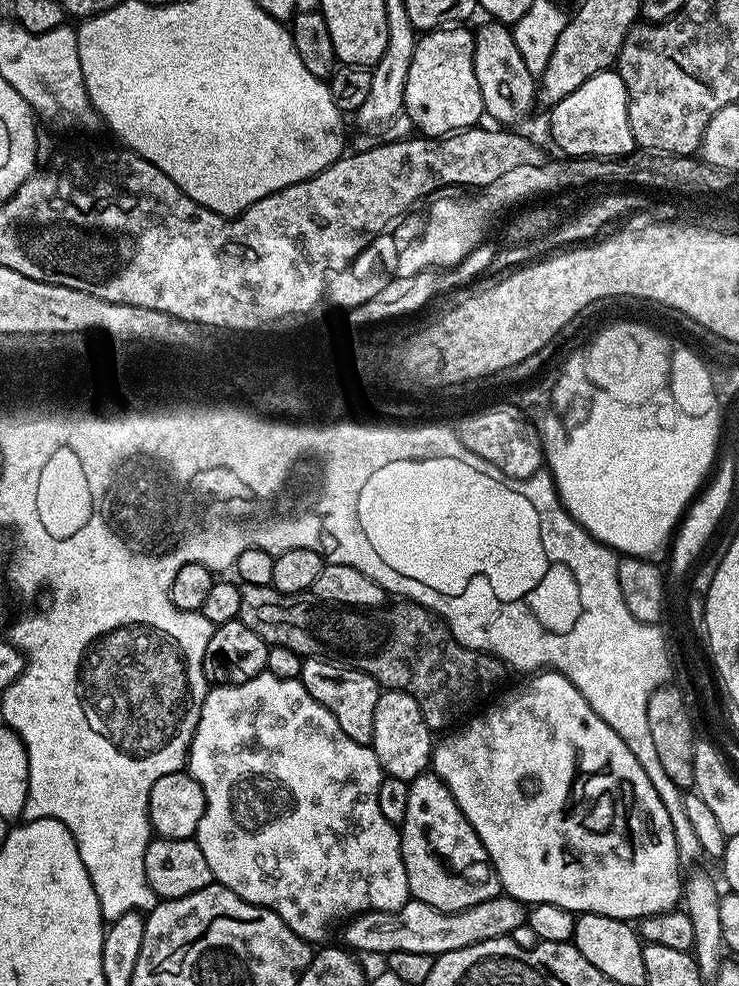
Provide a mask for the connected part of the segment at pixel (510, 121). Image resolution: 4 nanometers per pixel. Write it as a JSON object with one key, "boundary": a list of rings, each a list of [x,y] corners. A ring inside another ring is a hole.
{"boundary":[[[489,19],[474,32],[474,78],[478,78],[478,90],[482,90],[482,102],[485,113],[497,120],[500,126],[516,126],[516,123],[527,114],[538,98],[538,80],[526,66],[518,46],[514,46],[511,27],[501,24],[499,20]]]}

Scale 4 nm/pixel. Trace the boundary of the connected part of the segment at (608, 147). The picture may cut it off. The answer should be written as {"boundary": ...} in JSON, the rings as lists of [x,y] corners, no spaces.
{"boundary":[[[619,71],[599,72],[594,78],[586,78],[574,94],[566,94],[562,102],[551,105],[550,112],[548,128],[552,131],[553,142],[565,157],[619,158],[638,148],[630,130],[628,95]]]}

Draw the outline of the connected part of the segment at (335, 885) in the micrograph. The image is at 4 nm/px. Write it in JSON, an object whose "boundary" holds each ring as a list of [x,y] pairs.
{"boundary":[[[262,671],[241,684],[224,682],[221,685],[221,688],[209,687],[202,702],[198,726],[194,730],[192,745],[188,747],[186,761],[186,770],[206,794],[206,810],[198,822],[194,839],[210,866],[213,881],[234,890],[238,898],[278,914],[278,918],[282,918],[282,922],[286,922],[294,934],[309,942],[322,939],[324,931],[339,916],[351,918],[359,916],[361,912],[393,912],[403,906],[410,898],[410,893],[406,882],[406,866],[402,862],[400,830],[397,825],[386,822],[378,806],[382,769],[374,750],[369,745],[354,742],[354,738],[346,738],[342,726],[338,726],[338,718],[334,718],[334,714],[330,714],[322,702],[310,698],[306,686],[298,678],[276,678],[274,674]]]}

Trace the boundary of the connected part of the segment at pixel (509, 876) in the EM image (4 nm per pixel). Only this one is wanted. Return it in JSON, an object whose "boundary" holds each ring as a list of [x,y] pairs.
{"boundary":[[[541,670],[521,680],[524,681],[517,688],[510,689],[497,704],[490,705],[481,716],[473,715],[467,721],[469,724],[456,737],[448,736],[452,734],[441,735],[444,737],[441,740],[439,737],[432,749],[430,765],[431,771],[435,772],[436,777],[450,790],[454,802],[458,802],[470,826],[474,826],[482,846],[486,846],[486,854],[498,874],[503,895],[512,896],[525,906],[549,904],[562,906],[562,910],[570,910],[573,914],[606,914],[606,918],[611,920],[629,922],[639,921],[641,916],[673,911],[682,900],[682,857],[674,838],[674,822],[670,822],[670,814],[666,814],[666,806],[662,806],[662,798],[658,798],[654,782],[646,778],[646,770],[642,770],[638,758],[630,754],[626,742],[622,742],[622,738],[618,738],[618,734],[614,734],[614,730],[610,730],[610,726],[602,722],[598,714],[594,714],[590,702],[582,698],[570,678],[560,672]]]}

